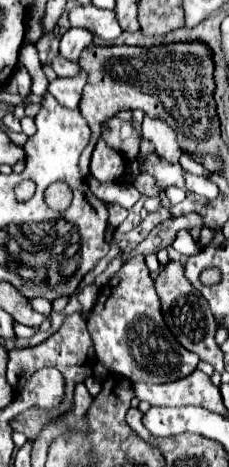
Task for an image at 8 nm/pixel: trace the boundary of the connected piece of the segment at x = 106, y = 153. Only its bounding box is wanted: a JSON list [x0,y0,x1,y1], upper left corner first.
[91,140,127,182]

